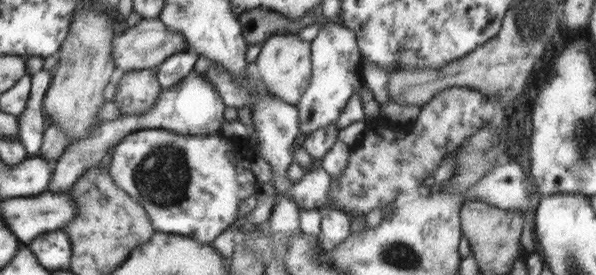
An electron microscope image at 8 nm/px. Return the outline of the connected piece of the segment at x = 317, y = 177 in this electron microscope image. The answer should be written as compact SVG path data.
M314 167L302 175L300 181L292 182L288 194L296 202L296 206L304 211L314 210L330 203L328 185L331 178L320 167Z

